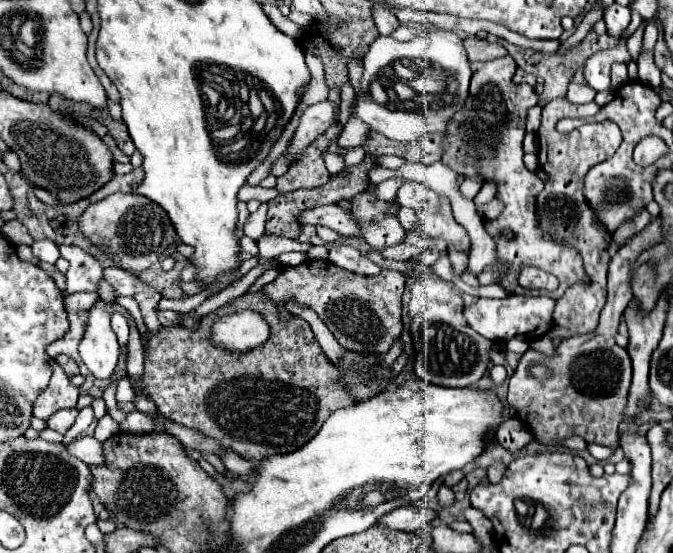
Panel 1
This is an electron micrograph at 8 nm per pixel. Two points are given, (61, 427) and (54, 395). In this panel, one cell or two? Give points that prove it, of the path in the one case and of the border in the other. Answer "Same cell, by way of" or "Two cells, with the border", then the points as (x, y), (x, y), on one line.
Two cells, with the border (45, 421), (49, 419), (49, 416), (52, 416), (55, 412), (57, 412), (57, 410), (77, 408)

